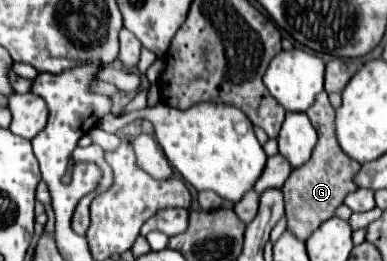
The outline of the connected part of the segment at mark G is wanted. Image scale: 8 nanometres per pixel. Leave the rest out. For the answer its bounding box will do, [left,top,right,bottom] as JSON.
[283,93,359,241]

